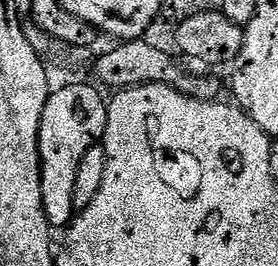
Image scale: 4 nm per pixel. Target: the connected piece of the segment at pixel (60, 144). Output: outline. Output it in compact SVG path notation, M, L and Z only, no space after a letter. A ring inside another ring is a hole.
M83 83L66 84L62 91L50 93L47 104L43 108L43 116L39 124L39 156L41 157L41 187L43 188L43 212L47 216L50 227L68 227L75 217L75 176L79 172L79 160L87 156L87 148L98 145L105 137L107 128L106 99L101 99L102 91L96 85L84 86Z

